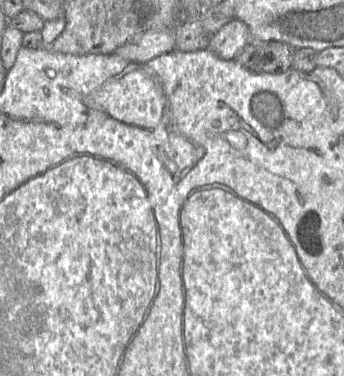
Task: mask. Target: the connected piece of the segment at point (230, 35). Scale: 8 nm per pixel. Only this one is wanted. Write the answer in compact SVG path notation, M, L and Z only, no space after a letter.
M234 18L210 37L205 49L223 60L232 60L250 41L247 25Z

